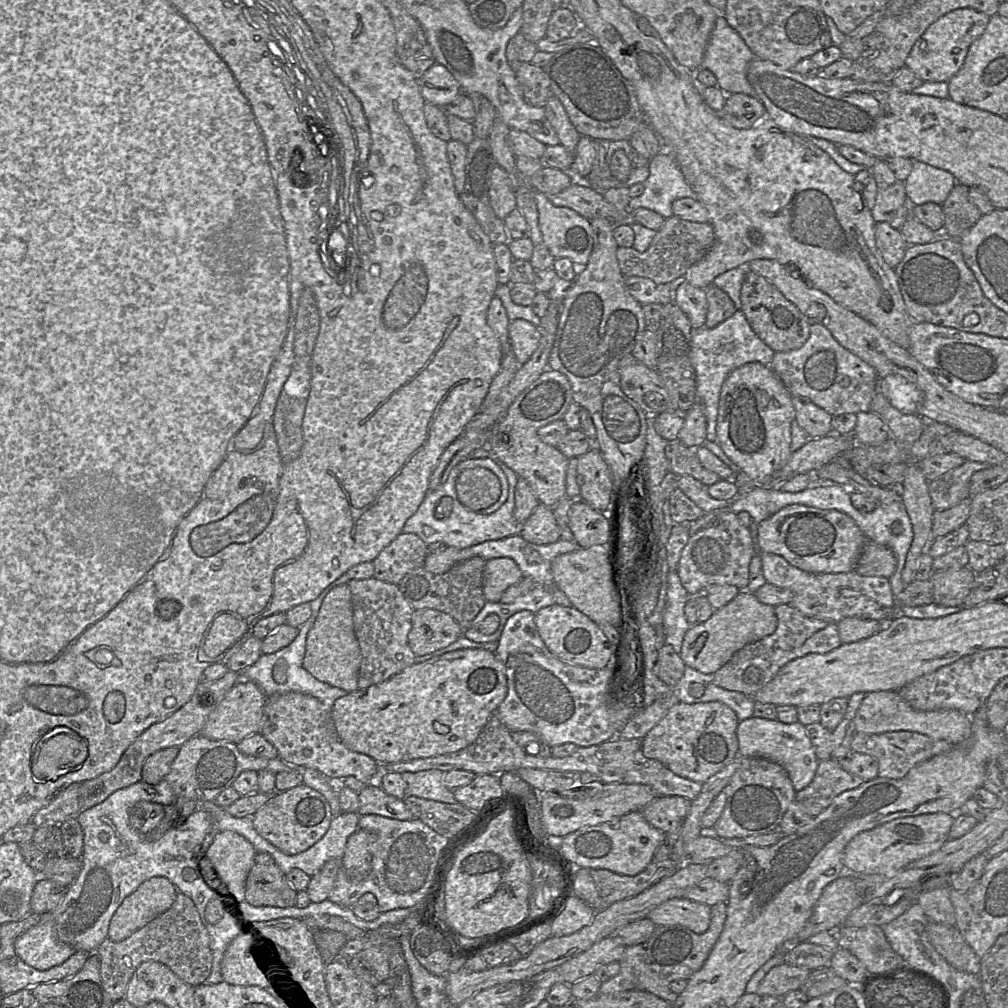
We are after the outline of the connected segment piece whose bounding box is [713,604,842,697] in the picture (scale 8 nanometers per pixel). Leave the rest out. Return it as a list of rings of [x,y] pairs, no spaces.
[[[780,604],[774,609],[778,620],[776,630],[771,635],[749,643],[737,651],[713,674],[715,685],[752,697],[788,662],[809,653],[827,653],[842,644],[837,623],[805,616],[789,604]]]

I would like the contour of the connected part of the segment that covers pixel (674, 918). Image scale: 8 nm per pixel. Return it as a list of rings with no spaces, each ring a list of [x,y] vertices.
[[[674,898],[653,908],[647,917],[656,926],[680,925],[701,934],[710,925],[711,907],[686,898]]]

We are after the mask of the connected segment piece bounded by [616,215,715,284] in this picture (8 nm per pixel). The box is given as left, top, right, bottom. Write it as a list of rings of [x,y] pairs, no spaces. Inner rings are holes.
[[[673,215],[671,218],[665,219],[663,226],[657,231],[646,251],[639,252],[633,247],[619,246],[616,257],[624,277],[639,276],[651,279],[658,284],[668,284],[684,276],[692,265],[709,252],[714,241],[714,230],[710,223],[686,221]]]

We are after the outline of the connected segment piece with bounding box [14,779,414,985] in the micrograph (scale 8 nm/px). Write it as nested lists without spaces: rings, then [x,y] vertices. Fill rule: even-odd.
[[[164,779],[155,785],[139,781],[115,791],[103,802],[78,813],[76,818],[84,834],[83,853],[80,858],[81,871],[74,883],[68,887],[59,905],[52,911],[43,913],[37,925],[15,940],[15,952],[25,964],[45,971],[62,964],[76,951],[94,953],[107,938],[110,920],[123,900],[143,882],[154,877],[168,879],[183,895],[193,901],[210,936],[212,970],[203,983],[210,985],[224,982],[221,963],[228,946],[236,936],[254,924],[283,917],[302,919],[328,914],[341,917],[360,929],[372,930],[383,924],[400,923],[414,910],[403,908],[389,910],[380,913],[375,920],[365,921],[358,918],[352,908],[340,906],[328,899],[319,903],[311,902],[305,908],[297,906],[280,908],[250,902],[232,902],[211,890],[201,876],[201,858],[208,852],[214,837],[219,832],[231,830],[246,838],[257,852],[268,853],[285,874],[299,868],[312,877],[330,859],[342,859],[349,836],[358,830],[357,813],[341,813],[333,817],[327,832],[319,841],[299,854],[288,855],[258,834],[253,826],[253,816],[234,817],[225,808],[218,806],[215,800],[201,802],[201,809],[195,811],[187,821],[180,822],[161,838],[151,840],[147,835],[133,829],[129,823],[128,811],[138,801],[158,803],[166,808],[174,805],[177,797]],[[186,870],[194,872],[193,881],[186,881],[183,878]],[[210,903],[217,903],[220,906],[220,921],[216,925],[209,924],[205,917],[206,907]]]

